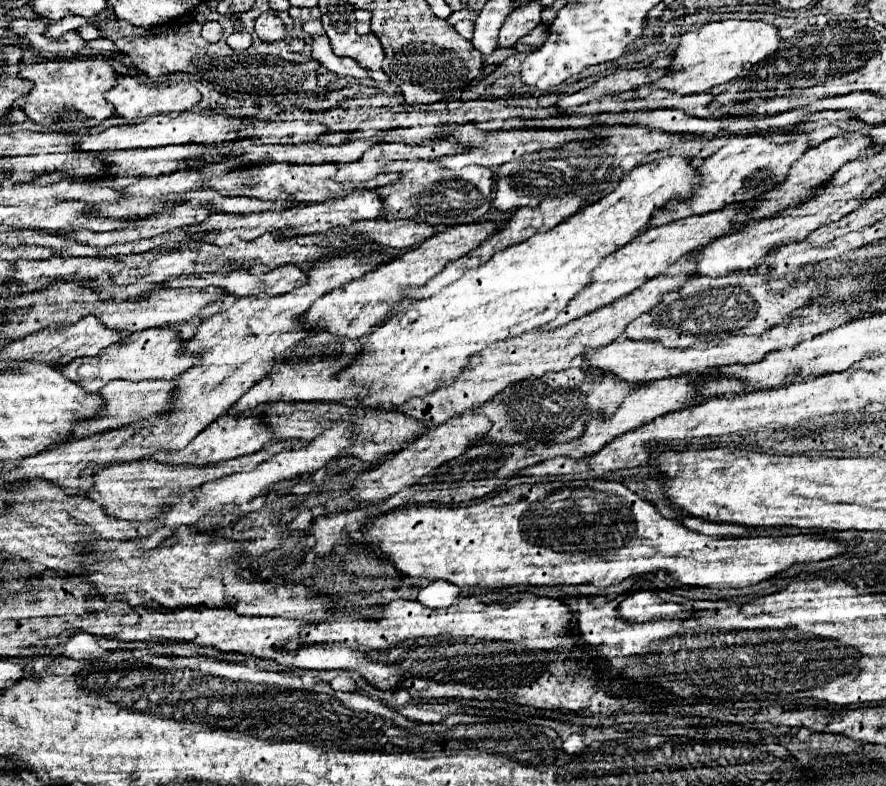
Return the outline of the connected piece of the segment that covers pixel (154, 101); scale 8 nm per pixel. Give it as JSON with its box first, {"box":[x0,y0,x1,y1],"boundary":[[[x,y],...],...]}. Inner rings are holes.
{"box":[105,75,201,123],"boundary":[[[131,75],[117,77],[115,85],[105,93],[105,99],[115,107],[115,115],[123,117],[127,123],[139,117],[151,117],[161,113],[183,113],[187,109],[193,109],[197,101],[201,99],[199,91],[191,83],[175,83],[175,87],[149,87],[145,83],[139,83]]]}

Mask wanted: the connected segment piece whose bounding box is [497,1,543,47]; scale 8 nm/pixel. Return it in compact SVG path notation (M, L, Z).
M537 1L517 7L503 23L499 37L497 37L497 45L499 47L513 47L517 43L517 39L527 35L537 23L541 23L541 9L543 7Z

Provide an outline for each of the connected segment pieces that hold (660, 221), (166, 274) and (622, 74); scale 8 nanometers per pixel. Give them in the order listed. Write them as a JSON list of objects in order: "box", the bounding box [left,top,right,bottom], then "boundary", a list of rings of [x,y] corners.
[{"box":[651,133,809,227],"boundary":[[[745,133],[745,135],[731,135],[729,143],[721,147],[717,153],[705,159],[705,163],[699,167],[703,175],[703,183],[697,187],[695,195],[683,203],[669,203],[655,219],[651,219],[651,227],[665,225],[673,219],[687,217],[691,213],[707,213],[721,209],[729,203],[741,203],[741,201],[751,201],[759,199],[763,193],[773,189],[775,185],[783,183],[787,179],[787,171],[793,167],[795,161],[799,161],[805,151],[809,149],[807,133],[791,133],[789,143],[773,143],[773,137],[767,133]]]},{"box":[149,251,197,285],"boundary":[[[167,251],[161,253],[157,257],[157,261],[153,263],[153,267],[149,269],[149,281],[153,281],[155,285],[165,283],[171,277],[179,277],[179,275],[191,275],[197,271],[197,255],[193,251]]]},{"box":[557,67,667,109],"boundary":[[[643,67],[643,69],[619,69],[599,81],[595,81],[593,85],[589,85],[585,91],[573,93],[573,95],[565,95],[561,97],[561,101],[557,103],[559,107],[567,109],[571,105],[583,105],[589,101],[599,99],[601,95],[615,95],[615,93],[625,93],[625,91],[635,91],[637,87],[645,85],[645,83],[653,83],[659,77],[667,75],[667,67],[663,69],[653,69],[653,67]]]}]

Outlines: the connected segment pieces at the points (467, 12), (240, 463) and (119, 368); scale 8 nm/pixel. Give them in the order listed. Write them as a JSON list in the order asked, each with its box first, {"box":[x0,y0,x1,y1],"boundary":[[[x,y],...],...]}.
[{"box":[447,8,480,25],"boundary":[[[463,8],[461,11],[455,11],[453,15],[447,19],[447,23],[449,23],[449,25],[455,25],[457,21],[461,20],[470,20],[472,22],[475,22],[479,14],[480,10]]]},{"box":[85,439,303,521],"boundary":[[[287,439],[287,441],[273,441],[267,447],[263,447],[257,453],[251,453],[247,457],[223,461],[223,463],[209,463],[207,467],[171,467],[157,463],[153,459],[139,459],[133,463],[111,463],[105,467],[99,467],[93,475],[93,491],[85,493],[87,499],[99,503],[107,515],[115,519],[125,519],[125,521],[149,521],[159,513],[159,507],[165,507],[173,499],[175,489],[191,489],[215,479],[221,479],[223,475],[231,475],[237,471],[249,471],[257,463],[269,459],[271,455],[283,451],[283,449],[295,449],[303,447],[303,441],[299,439]]]},{"box":[57,329,199,391],"boundary":[[[145,329],[131,335],[127,343],[115,343],[115,347],[107,347],[101,357],[81,357],[73,359],[67,365],[57,365],[57,369],[85,391],[99,391],[113,379],[127,379],[127,381],[145,381],[145,379],[175,379],[187,367],[199,365],[197,359],[191,355],[181,355],[183,341],[171,329]]]}]

